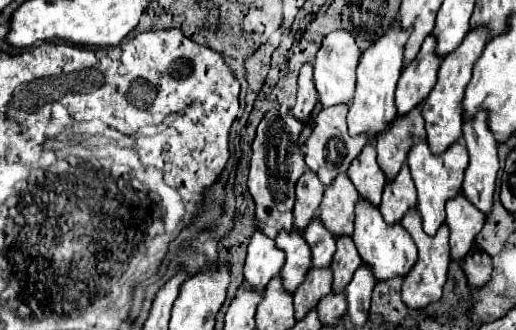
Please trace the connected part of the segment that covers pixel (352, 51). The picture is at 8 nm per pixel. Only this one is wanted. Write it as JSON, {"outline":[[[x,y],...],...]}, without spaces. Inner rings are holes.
{"outline":[[[336,29],[324,37],[322,47],[314,61],[314,85],[318,91],[318,101],[324,107],[332,107],[338,103],[350,103],[354,97],[354,75],[360,59],[360,49],[356,45],[354,33],[348,29]]]}

